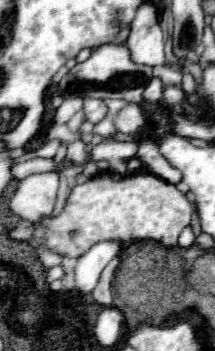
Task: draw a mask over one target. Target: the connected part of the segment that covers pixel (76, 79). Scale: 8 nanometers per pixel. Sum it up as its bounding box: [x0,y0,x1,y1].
[59,44,151,102]

